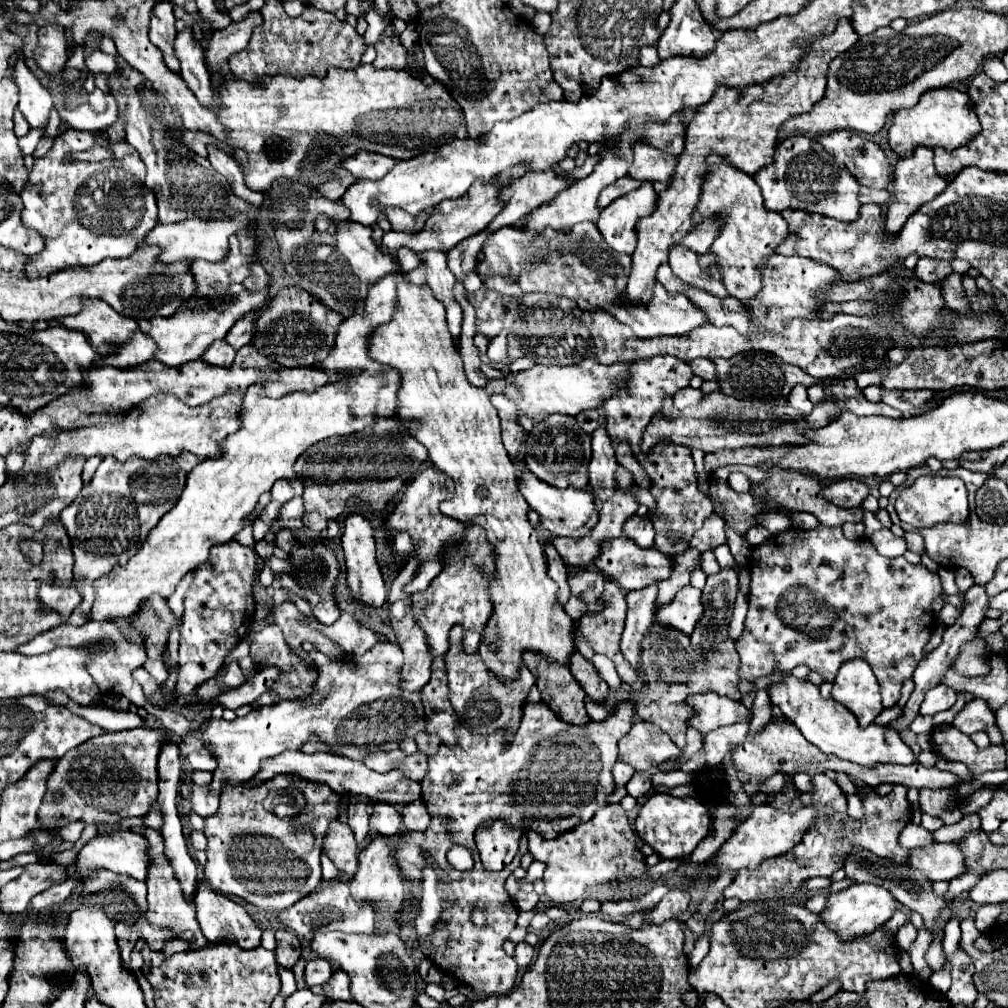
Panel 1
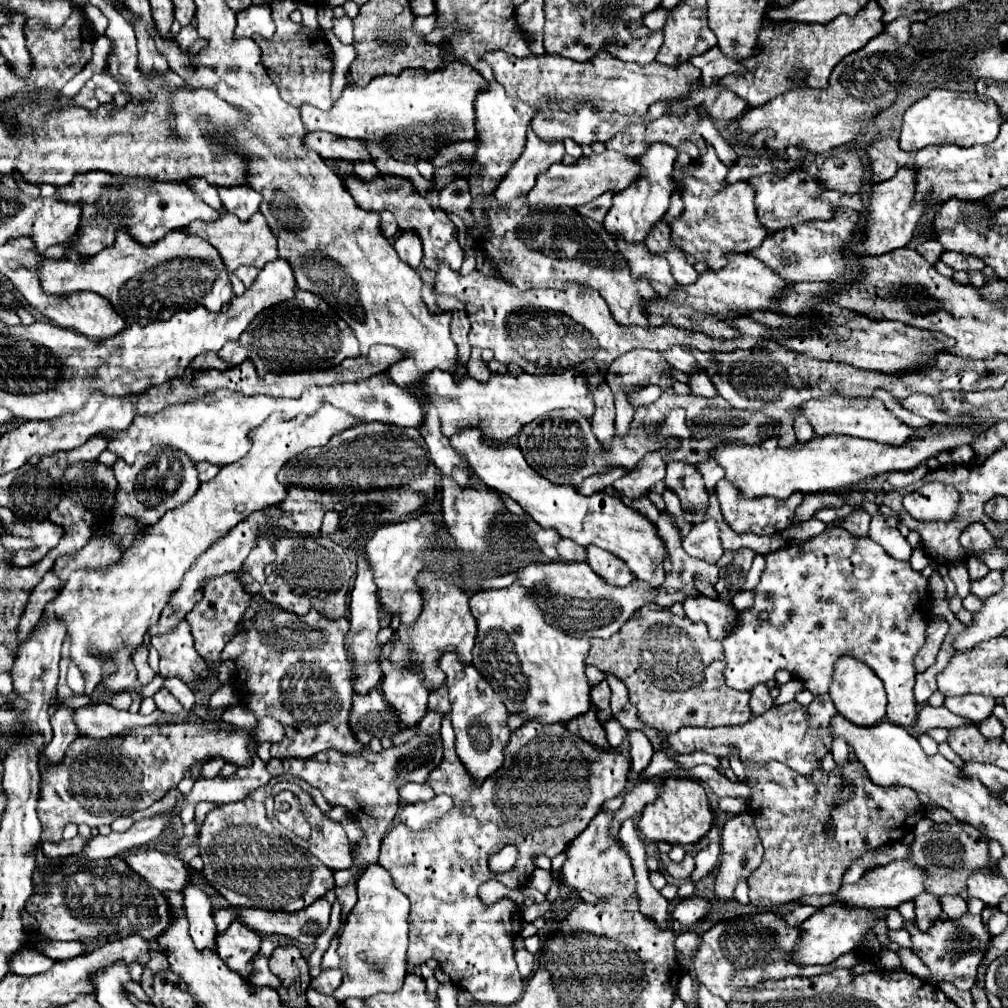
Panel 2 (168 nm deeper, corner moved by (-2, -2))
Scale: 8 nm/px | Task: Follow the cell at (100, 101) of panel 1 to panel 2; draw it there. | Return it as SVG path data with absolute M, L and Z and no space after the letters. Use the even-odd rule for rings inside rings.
M86 87L72 99L72 103L82 105L82 107L86 107L86 109L96 109L96 107L98 107L98 101L96 101L96 97L94 97L94 91L90 91L90 89L86 89Z

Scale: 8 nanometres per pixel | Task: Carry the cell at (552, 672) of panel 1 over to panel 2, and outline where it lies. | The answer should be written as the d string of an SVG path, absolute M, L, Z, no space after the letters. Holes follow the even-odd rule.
M594 707L586 715L572 719L566 727L570 729L570 733L582 737L586 743L598 745L598 749L604 749L604 751L612 749L608 739L606 739L606 731L604 731L602 723L596 719L596 709Z

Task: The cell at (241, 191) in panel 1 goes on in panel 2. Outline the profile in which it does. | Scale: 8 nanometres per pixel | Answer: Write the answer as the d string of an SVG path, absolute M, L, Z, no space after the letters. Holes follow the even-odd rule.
M248 185L239 187L220 187L220 199L224 209L238 215L240 221L248 221L252 213L258 211L262 196Z

